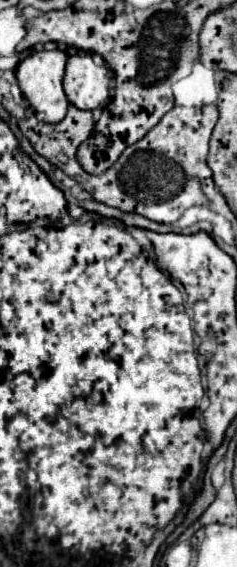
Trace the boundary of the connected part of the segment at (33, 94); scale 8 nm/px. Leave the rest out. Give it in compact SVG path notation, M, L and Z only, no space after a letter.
M44 49L44 51L36 51L28 57L24 57L20 61L20 65L16 67L16 79L18 79L18 85L22 89L24 99L46 123L58 123L66 117L68 99L66 99L66 93L62 89L66 61L68 61L68 55L64 51L60 51L60 49L46 51Z

